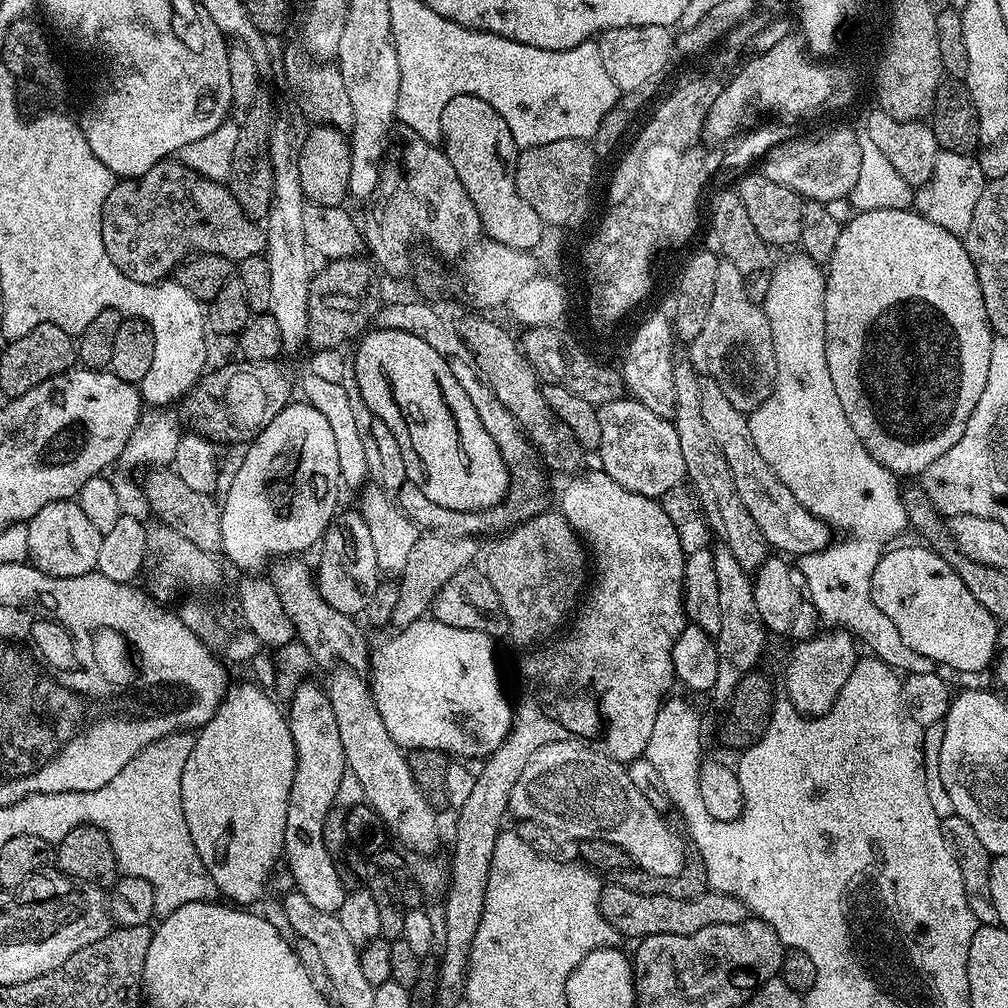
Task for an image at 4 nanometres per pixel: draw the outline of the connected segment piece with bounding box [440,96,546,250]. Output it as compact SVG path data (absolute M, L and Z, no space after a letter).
M455 96L446 102L446 110L442 110L442 147L448 157L450 166L458 170L458 178L462 178L462 186L466 186L466 194L474 202L474 210L478 210L480 227L487 239L498 242L502 246L514 246L525 250L535 249L535 244L544 236L546 225L534 214L534 210L518 194L516 189L516 157L518 149L514 142L514 134L510 134L510 126L490 106L490 102L482 102L477 96Z

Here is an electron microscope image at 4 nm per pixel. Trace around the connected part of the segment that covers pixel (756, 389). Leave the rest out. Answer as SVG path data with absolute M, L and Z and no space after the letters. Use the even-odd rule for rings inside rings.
M720 258L717 262L717 274L714 279L713 298L710 300L709 314L698 338L690 343L686 353L687 359L701 377L720 387L722 394L730 398L730 402L739 412L750 414L760 408L769 398L775 382L776 359L774 358L774 338L770 330L770 322L766 318L763 307L751 300L746 294L742 274L738 274L734 262Z

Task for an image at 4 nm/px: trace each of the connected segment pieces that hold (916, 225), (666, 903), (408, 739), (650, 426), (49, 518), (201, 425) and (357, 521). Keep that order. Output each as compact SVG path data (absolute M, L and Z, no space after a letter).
M866 209L864 211L857 211L853 216L854 218L849 224L845 223L843 227L841 227L840 233L838 234L838 242L834 246L834 254L826 266L826 275L824 278L826 366L828 366L830 370L831 381L834 384L834 394L838 394L846 418L852 421L854 433L860 437L861 443L865 446L870 455L872 455L877 462L883 466L885 472L889 474L895 474L900 478L904 478L904 476L919 477L928 469L930 462L942 458L942 454L946 454L946 450L950 450L950 446L954 446L954 442L958 442L962 438L962 434L966 430L966 422L970 422L970 414L974 414L974 406L978 406L978 398L982 398L982 390L986 390L986 374L990 374L990 350L992 349L994 333L991 324L988 323L986 306L982 302L982 290L978 286L978 274L974 270L974 262L970 262L970 254L966 254L964 241L961 237L955 236L940 226L936 226L934 222L928 221L915 210Z
M609 883L600 893L602 916L614 926L621 937L643 938L654 934L694 934L706 930L706 926L737 924L749 919L747 906L730 894L707 891L696 900L683 900L673 896L647 896L634 894L634 890L622 890L622 886Z
M435 618L416 620L401 628L370 656L372 696L390 730L390 738L405 750L429 748L442 750L452 758L487 758L508 737L512 729L514 704L504 693L500 668L496 665L493 637L485 632L446 626Z
M631 398L601 404L596 413L602 426L599 467L614 478L618 486L634 494L663 498L674 486L685 483L686 462L682 462L678 430L671 419L646 410L642 402Z
M75 499L50 502L34 514L28 525L28 560L32 567L58 578L84 576L96 571L98 552L102 546L102 534L82 514L82 506Z
M238 360L236 363L232 362L220 367L219 370L211 369L203 373L184 402L195 424L193 427L206 439L214 442L220 440L232 444L241 443L240 445L251 443L281 413L281 410L291 403L292 382L281 366L279 361L273 360L262 363Z
M337 515L327 532L324 533L320 552L320 569L315 569L316 587L322 598L334 610L356 618L367 609L368 601L374 598L377 586L382 582L382 573L378 558L374 558L374 541L370 539L370 530L366 527L364 517Z

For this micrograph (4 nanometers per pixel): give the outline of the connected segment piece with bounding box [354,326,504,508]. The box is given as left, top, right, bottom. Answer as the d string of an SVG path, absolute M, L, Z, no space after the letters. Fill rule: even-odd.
M376 326L365 331L359 337L356 346L356 354L354 352L354 385L356 384L360 390L361 398L364 399L362 401L363 407L371 411L377 421L381 420L388 427L388 432L392 435L389 437L400 448L401 456L404 459L404 475L407 483L417 484L422 493L428 493L432 500L440 501L440 504L447 504L451 508L478 508L496 500L496 497L504 491L504 470L500 467L500 457L497 456L492 441L489 440L488 436L485 436L484 429L480 427L480 421L476 419L478 411L474 408L474 403L470 402L470 395L462 390L461 383L452 373L451 363L442 354L434 350L429 343L424 342L422 338L414 337L413 334L408 334L406 330L384 329Z

